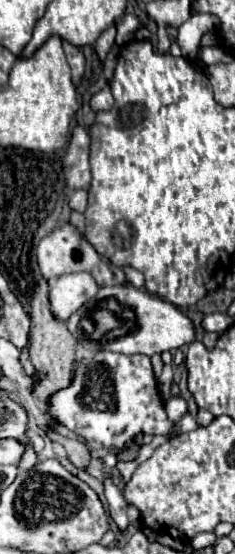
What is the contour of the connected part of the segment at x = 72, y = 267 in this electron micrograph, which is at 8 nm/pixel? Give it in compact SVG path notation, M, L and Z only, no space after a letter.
M64 223L62 227L56 227L50 235L42 237L38 243L38 267L42 271L42 277L46 281L58 279L62 275L68 273L78 273L78 271L88 271L96 283L102 285L122 285L126 283L126 275L122 269L118 269L114 263L110 263L110 259L102 257L96 253L96 249L84 239L84 235L70 223Z

